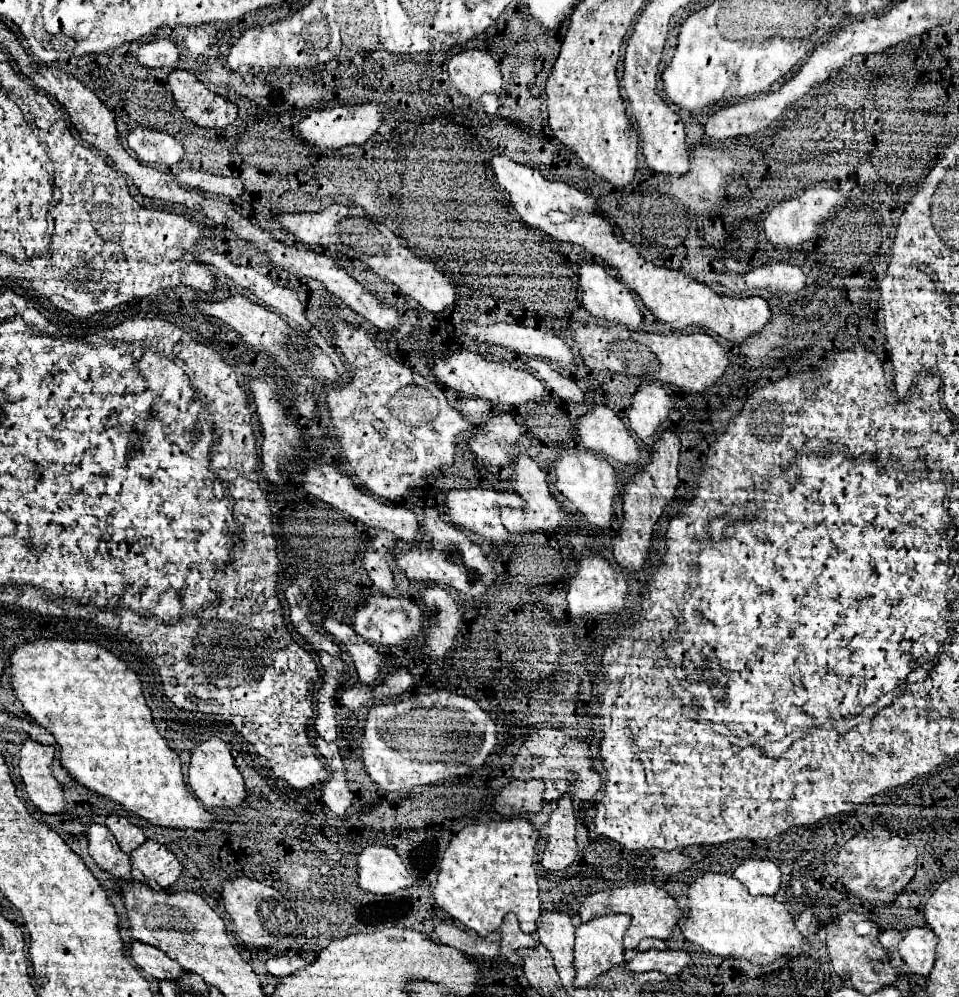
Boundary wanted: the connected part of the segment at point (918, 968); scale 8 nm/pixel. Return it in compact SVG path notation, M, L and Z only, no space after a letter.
M912 927L906 931L898 951L916 975L928 975L936 961L936 937L928 927Z

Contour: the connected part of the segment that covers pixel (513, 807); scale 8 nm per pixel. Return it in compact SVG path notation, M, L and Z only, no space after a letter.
M510 781L494 799L494 811L504 817L520 813L536 813L542 809L542 781Z

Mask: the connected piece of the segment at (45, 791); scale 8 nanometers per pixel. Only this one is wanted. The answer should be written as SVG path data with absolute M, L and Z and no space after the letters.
M26 739L20 751L20 777L28 799L44 813L60 813L66 805L62 787L50 773L50 761L54 759L54 747L42 745L34 739Z

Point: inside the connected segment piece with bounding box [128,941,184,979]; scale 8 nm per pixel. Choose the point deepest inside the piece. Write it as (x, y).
(153, 961)

